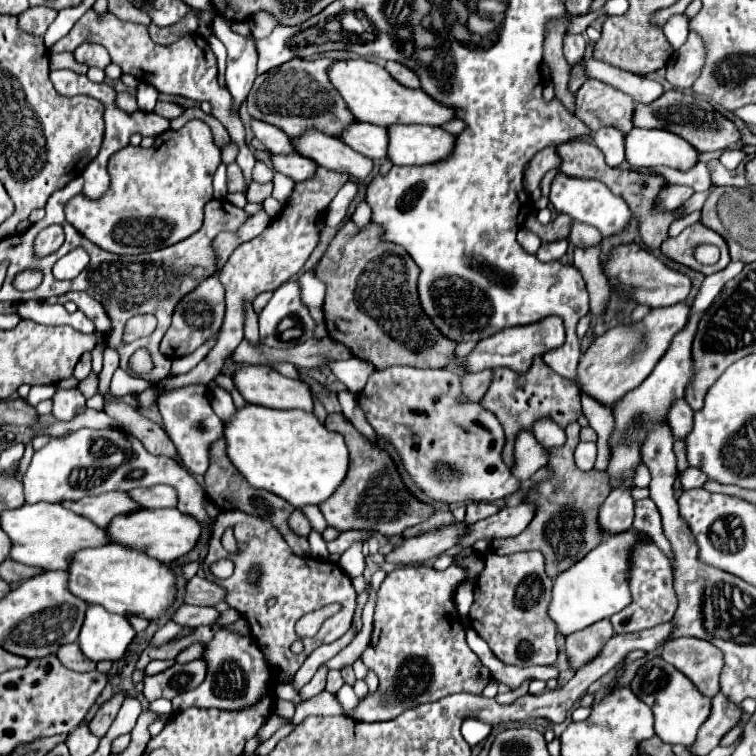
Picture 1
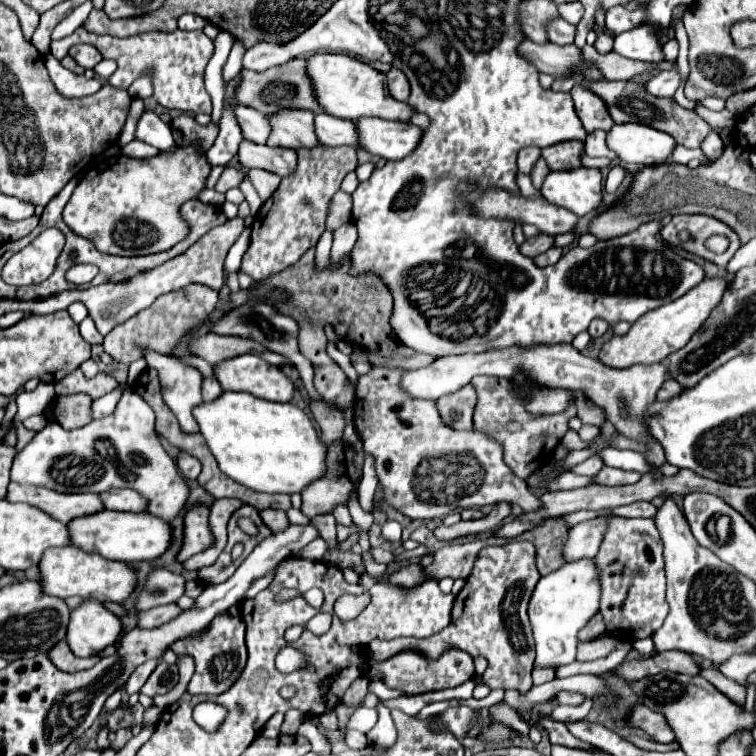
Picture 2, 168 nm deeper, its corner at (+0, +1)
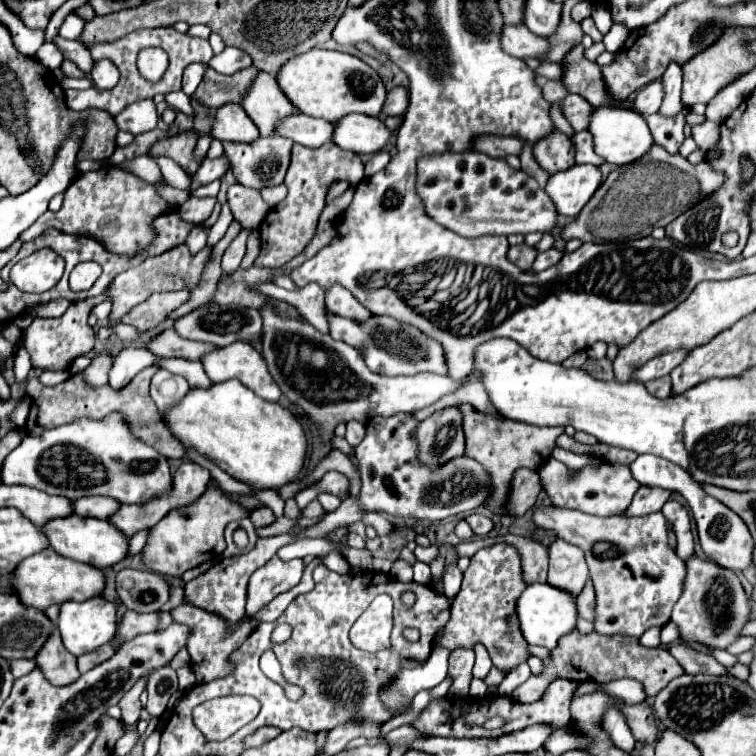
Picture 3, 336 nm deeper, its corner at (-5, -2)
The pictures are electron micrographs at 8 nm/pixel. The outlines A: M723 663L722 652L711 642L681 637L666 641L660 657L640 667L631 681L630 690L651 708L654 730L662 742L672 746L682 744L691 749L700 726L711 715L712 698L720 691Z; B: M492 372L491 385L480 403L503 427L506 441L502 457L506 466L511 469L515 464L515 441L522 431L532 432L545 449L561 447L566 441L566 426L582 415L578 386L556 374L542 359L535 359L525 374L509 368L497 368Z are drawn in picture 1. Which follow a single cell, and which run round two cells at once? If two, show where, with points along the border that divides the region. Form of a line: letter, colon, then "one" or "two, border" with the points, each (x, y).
A: two, border (660, 657), (678, 669), (701, 693), (711, 698)
B: two, border (564, 430), (546, 416), (539, 418), (533, 424), (531, 427), (532, 431)

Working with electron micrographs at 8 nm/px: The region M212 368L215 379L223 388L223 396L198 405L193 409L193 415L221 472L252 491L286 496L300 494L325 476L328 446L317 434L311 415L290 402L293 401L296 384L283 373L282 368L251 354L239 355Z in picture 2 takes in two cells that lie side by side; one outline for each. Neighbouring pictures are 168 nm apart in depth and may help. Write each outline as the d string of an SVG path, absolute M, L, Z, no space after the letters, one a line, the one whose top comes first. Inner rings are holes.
M239 355L234 359L223 361L214 365L214 376L224 392L242 392L266 399L267 401L276 403L289 403L293 401L296 391L296 384L292 379L283 373L282 368L271 365L268 361L260 359L257 355Z
M223 392L223 396L216 401L203 402L195 407L193 415L221 472L252 491L291 496L300 494L325 476L328 446L317 434L311 415L291 402L276 403L249 393Z

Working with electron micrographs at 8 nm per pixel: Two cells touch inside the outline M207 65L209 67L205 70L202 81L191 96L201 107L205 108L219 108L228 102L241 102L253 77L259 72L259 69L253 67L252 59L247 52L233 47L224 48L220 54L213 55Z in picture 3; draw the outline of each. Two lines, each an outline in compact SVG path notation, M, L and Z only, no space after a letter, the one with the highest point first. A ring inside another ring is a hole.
M227 47L220 54L213 55L207 65L219 74L232 75L243 68L250 67L253 62L247 52L240 51L238 48Z
M250 65L232 75L219 74L208 67L192 98L205 108L219 108L228 102L239 103L259 69Z

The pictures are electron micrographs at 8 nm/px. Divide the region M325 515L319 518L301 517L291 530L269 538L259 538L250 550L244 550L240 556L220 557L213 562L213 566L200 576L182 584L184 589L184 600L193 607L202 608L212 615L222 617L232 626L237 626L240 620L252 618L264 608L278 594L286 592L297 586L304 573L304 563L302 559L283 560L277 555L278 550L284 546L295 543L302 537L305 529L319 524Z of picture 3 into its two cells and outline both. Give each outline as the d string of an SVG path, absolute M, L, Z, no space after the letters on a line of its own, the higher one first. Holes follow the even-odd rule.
M325 515L319 516L319 518L306 518L301 517L292 527L291 530L273 536L269 538L259 538L254 546L250 550L244 550L240 556L232 557L220 557L219 560L213 562L213 566L206 570L200 576L190 580L188 583L182 584L184 589L184 600L193 607L202 608L202 610L210 612L212 615L218 615L222 617L226 622L232 626L237 626L240 620L247 618L245 613L245 604L247 597L248 582L250 576L256 569L261 568L266 564L274 555L277 555L278 550L284 546L289 546L295 543L297 539L302 537L305 529L319 524Z
M274 555L264 566L256 569L249 578L245 613L248 618L264 608L278 594L297 586L304 573L302 559L283 560Z

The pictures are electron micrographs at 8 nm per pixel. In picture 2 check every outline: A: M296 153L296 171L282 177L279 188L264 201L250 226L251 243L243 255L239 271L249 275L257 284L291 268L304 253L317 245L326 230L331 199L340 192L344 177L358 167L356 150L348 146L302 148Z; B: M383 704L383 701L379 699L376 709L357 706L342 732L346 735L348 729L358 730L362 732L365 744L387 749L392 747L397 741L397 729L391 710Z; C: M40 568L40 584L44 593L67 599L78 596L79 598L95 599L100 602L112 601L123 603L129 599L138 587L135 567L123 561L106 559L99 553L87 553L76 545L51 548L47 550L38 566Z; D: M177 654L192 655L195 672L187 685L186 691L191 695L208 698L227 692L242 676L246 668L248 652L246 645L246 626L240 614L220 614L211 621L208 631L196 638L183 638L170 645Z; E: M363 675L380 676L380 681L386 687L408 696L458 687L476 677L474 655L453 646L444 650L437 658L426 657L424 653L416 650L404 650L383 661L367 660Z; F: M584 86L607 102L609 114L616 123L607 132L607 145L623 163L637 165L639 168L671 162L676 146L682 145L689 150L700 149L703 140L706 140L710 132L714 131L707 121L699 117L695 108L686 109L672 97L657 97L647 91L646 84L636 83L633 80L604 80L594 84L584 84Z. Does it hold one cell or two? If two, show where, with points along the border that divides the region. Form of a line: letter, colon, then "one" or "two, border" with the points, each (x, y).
A: one
B: two, border (376, 709), (376, 722), (363, 735)
C: one
D: one
E: one
F: two, border (616, 124), (626, 122), (646, 124), (668, 133), (678, 144)

